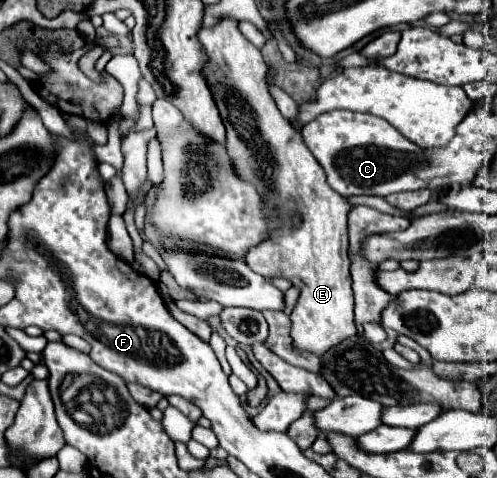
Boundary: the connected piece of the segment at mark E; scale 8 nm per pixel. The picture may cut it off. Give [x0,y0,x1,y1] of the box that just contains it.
[197,19,357,357]

